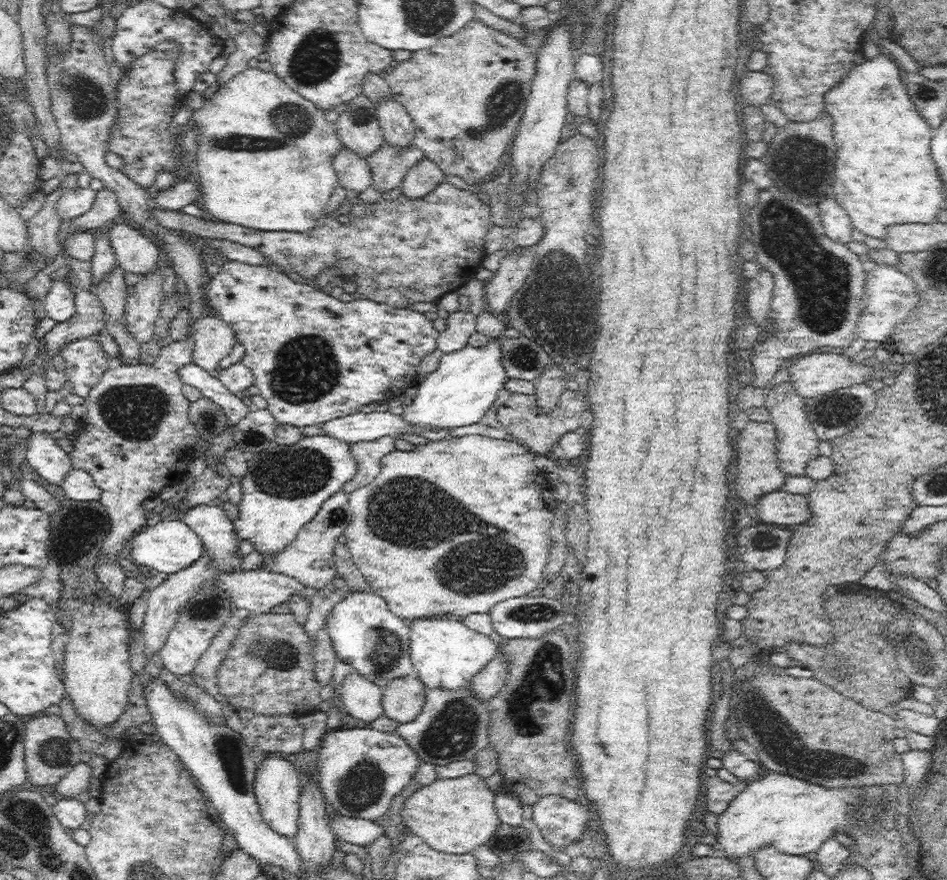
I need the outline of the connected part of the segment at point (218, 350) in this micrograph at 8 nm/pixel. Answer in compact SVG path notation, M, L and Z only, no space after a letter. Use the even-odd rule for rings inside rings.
M207 314L194 324L193 362L205 371L220 369L220 361L230 356L236 333L220 318Z

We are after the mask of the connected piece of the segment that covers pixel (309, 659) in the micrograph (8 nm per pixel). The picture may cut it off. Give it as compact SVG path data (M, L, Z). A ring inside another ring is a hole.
M252 613L238 629L230 652L226 654L222 666L218 668L217 683L219 691L234 708L253 710L264 716L306 715L318 710L322 685L315 679L314 655L310 646L310 637L302 624L296 622L294 613Z

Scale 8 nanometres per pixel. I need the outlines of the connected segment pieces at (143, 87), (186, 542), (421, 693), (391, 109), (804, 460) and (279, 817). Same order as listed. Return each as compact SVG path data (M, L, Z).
M159 43L124 71L124 76L116 87L118 120L109 133L107 150L124 159L121 173L150 192L156 190L158 174L175 174L179 168L178 144L168 128L173 121L174 110L180 109L186 100L186 94L178 93L174 77L174 66L181 52L180 43Z
M180 518L163 520L150 527L145 526L132 537L128 552L138 566L148 572L164 573L167 576L197 562L203 556L205 547L201 539Z
M410 674L391 680L382 694L384 715L395 725L412 722L422 712L427 691L418 676Z
M392 96L377 104L376 117L382 129L385 142L401 151L414 142L414 126L406 108Z
M792 381L779 385L769 385L763 404L770 413L771 421L777 430L777 457L780 470L787 476L807 476L806 464L819 456L819 438L813 424L807 419L803 397L797 393Z
M277 752L268 753L270 755L262 761L259 768L256 768L253 784L255 798L263 821L278 834L294 840L298 832L301 777L290 761L275 755Z

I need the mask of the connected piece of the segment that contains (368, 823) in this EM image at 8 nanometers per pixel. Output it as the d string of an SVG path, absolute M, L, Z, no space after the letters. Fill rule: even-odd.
M331 813L329 825L336 840L351 842L364 847L368 847L371 842L384 836L382 825L365 818Z

